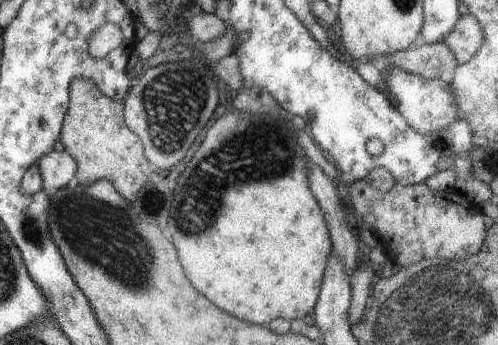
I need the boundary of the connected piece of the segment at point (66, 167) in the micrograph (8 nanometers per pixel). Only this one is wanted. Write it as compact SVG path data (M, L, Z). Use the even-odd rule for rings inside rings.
M65 151L45 153L35 161L43 177L43 189L54 192L74 183L77 170L75 159Z

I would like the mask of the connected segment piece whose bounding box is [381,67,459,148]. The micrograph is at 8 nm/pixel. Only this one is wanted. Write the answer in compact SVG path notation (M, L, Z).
M387 67L381 71L386 79L386 87L391 97L393 108L418 132L432 138L443 148L439 133L450 127L459 118L457 99L447 77L426 80L422 76L405 72L399 67Z

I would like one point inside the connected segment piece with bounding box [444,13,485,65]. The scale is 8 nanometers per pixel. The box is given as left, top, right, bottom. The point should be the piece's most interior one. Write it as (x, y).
(467, 37)

